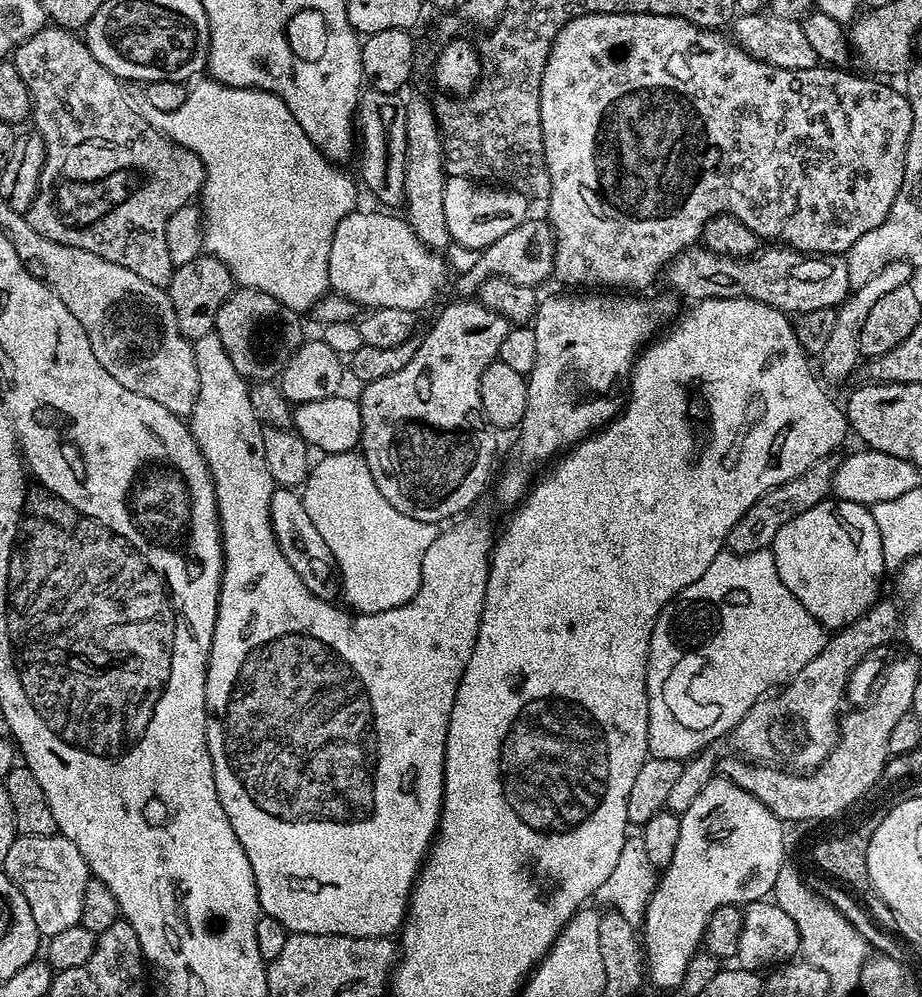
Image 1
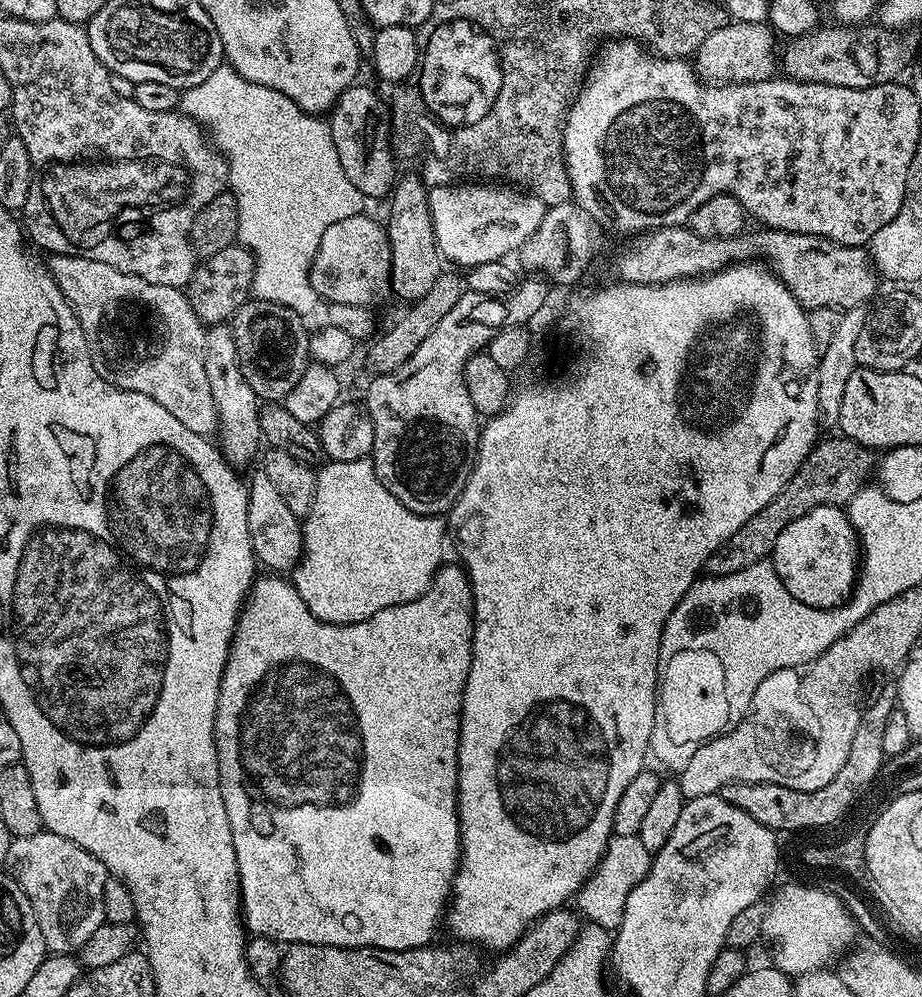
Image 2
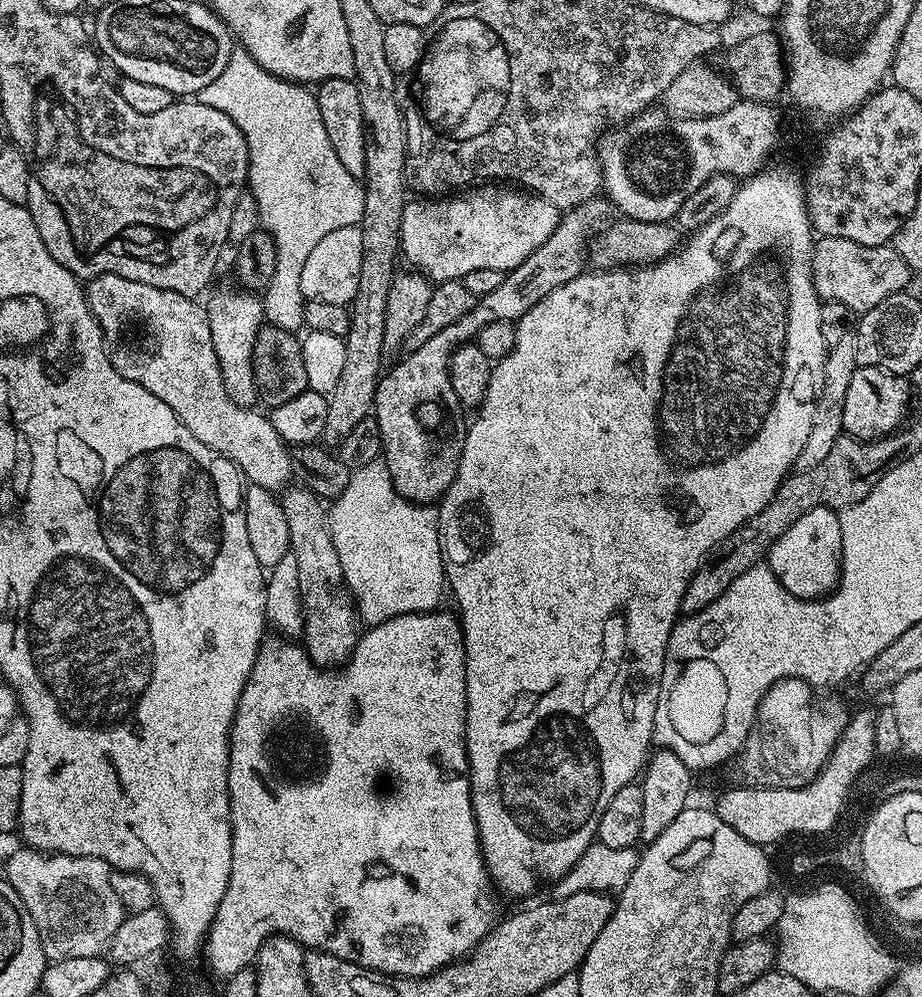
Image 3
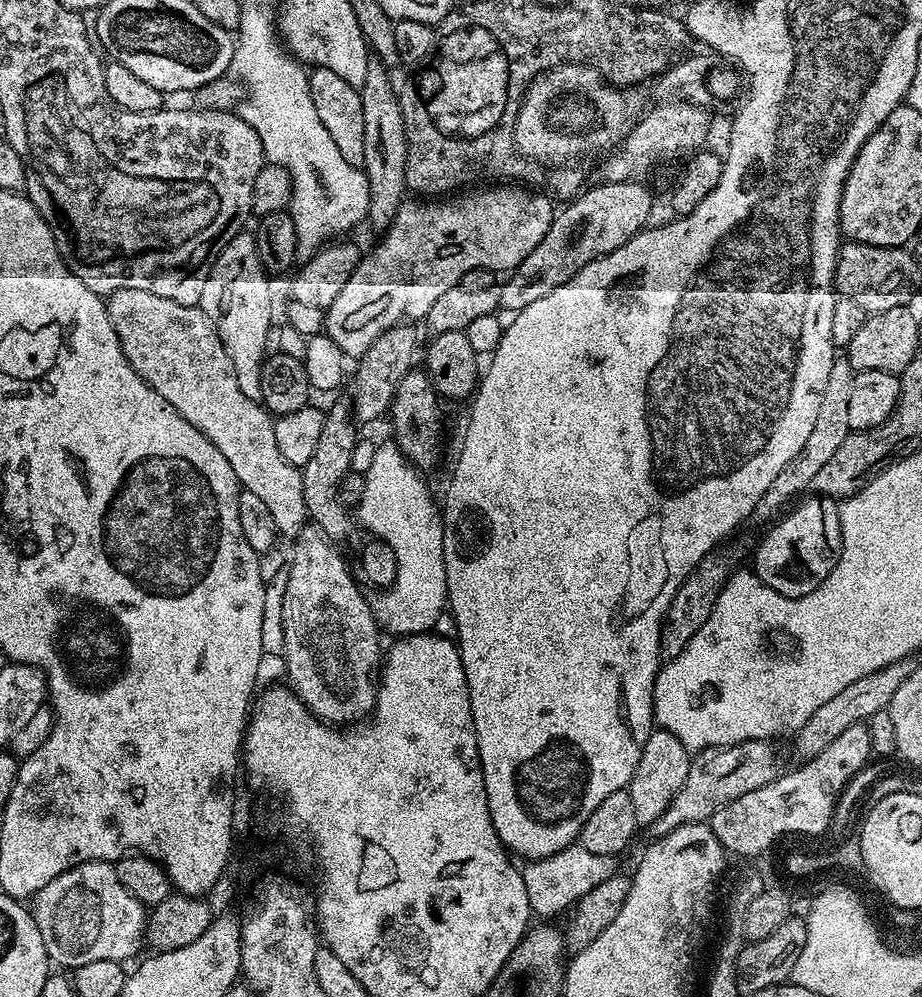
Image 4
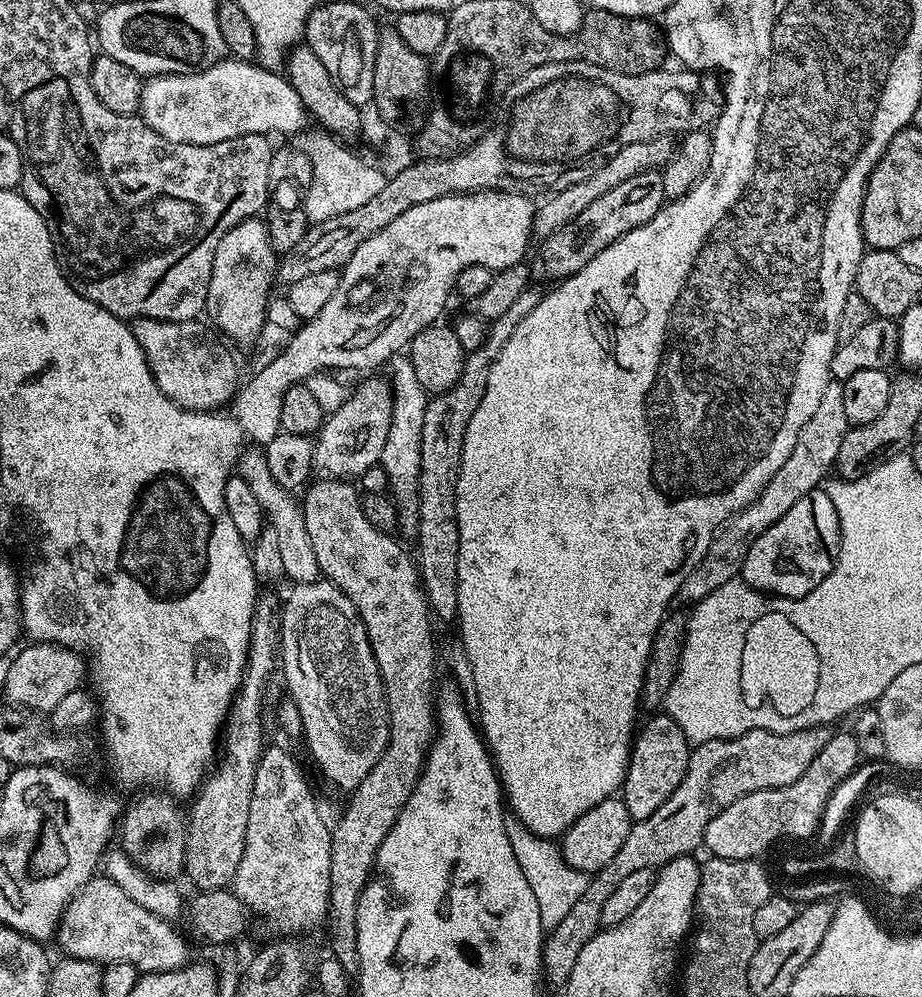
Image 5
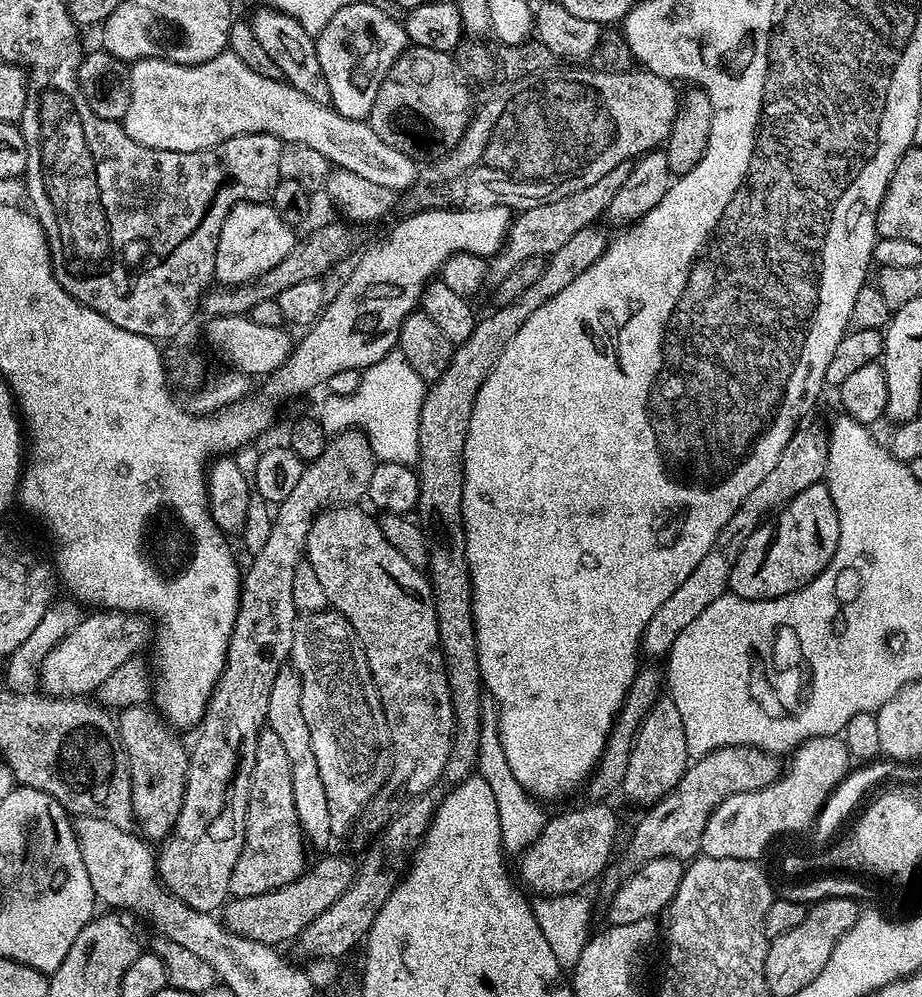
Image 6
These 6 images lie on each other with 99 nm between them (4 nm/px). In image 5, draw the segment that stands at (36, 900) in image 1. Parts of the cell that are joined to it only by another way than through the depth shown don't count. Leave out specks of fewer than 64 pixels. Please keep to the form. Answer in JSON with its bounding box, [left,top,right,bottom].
[54,874,190,974]

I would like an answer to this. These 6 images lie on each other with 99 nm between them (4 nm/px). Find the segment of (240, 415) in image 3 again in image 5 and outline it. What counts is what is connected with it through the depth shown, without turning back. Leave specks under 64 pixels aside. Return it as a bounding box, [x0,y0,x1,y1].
[131,319,321,584]

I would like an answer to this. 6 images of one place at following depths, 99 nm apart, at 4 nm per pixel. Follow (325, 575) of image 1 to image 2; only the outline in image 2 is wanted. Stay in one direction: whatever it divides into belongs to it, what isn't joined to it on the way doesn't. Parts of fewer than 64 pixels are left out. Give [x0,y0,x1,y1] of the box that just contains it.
[247,470,304,574]

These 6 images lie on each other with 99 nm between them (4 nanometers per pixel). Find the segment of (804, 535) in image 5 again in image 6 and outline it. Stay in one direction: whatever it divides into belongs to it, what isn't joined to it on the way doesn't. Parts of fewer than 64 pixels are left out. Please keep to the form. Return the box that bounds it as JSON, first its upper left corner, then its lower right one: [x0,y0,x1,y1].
[728,482,840,600]

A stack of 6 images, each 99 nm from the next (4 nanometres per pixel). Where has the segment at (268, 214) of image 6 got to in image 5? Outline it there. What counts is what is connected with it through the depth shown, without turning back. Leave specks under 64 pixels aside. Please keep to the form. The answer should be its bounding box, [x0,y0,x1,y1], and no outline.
[204,219,278,341]

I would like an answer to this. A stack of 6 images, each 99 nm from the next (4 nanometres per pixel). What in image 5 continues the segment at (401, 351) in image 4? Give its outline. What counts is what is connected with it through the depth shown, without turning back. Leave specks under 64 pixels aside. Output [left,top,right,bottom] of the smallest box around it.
[312,379,392,481]

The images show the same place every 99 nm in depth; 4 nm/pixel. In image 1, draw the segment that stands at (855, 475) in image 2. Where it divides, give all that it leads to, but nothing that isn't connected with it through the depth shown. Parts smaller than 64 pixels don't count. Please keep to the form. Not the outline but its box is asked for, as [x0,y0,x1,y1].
[726,458,837,554]

